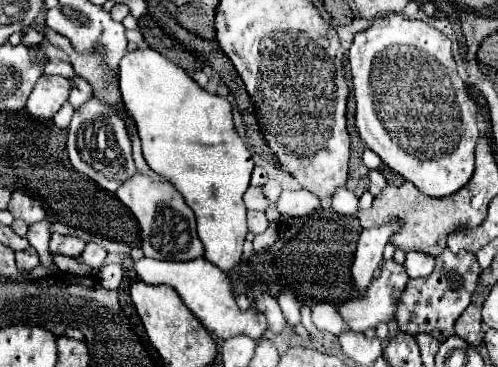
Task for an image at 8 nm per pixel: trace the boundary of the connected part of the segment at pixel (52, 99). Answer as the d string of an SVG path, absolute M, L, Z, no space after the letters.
M41 76L27 100L27 112L35 118L53 118L53 114L67 102L67 78Z

